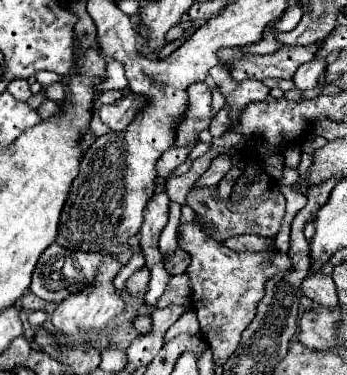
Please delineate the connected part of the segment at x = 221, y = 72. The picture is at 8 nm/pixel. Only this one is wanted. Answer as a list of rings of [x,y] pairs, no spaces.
[[[216,65],[210,69],[210,77],[214,79],[214,83],[218,85],[220,93],[226,99],[226,105],[230,107],[230,125],[228,129],[232,129],[236,125],[236,121],[240,119],[244,107],[248,107],[250,103],[258,103],[258,101],[266,101],[270,89],[260,83],[260,81],[234,81],[230,77],[230,71],[226,65]]]

